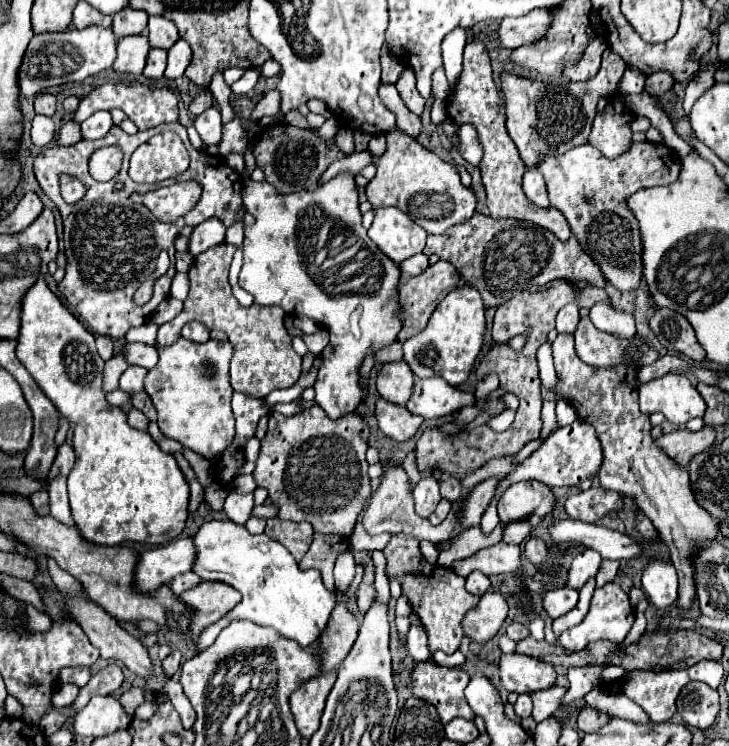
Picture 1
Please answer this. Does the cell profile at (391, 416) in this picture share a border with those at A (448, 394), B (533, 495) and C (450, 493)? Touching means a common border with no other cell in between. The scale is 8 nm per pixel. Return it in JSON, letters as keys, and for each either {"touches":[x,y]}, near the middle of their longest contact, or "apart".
{"A":{"touches":[414,414]},"B":"apart","C":"apart"}

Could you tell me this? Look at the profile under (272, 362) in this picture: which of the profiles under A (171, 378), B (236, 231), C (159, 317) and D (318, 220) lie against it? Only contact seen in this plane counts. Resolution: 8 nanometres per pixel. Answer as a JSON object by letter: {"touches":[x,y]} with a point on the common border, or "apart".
{"A":{"touches":[228,365]},"B":{"touches":[232,244]},"C":{"touches":[174,316]},"D":{"touches":[263,305]}}

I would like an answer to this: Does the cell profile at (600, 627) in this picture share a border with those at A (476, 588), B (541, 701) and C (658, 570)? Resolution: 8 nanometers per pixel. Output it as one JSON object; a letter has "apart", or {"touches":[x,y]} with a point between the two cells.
{"A":"apart","B":"apart","C":"apart"}

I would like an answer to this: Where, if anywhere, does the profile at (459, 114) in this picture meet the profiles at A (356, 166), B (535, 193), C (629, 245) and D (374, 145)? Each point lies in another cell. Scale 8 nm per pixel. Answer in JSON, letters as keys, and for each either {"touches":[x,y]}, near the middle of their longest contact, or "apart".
{"A":"apart","B":{"touches":[526,196]},"C":{"touches":[563,216]},"D":"apart"}

